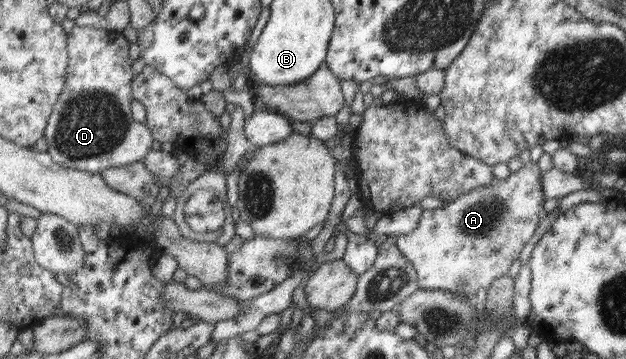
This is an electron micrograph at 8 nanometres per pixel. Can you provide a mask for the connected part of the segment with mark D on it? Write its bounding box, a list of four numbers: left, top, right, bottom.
[44,25,153,174]

